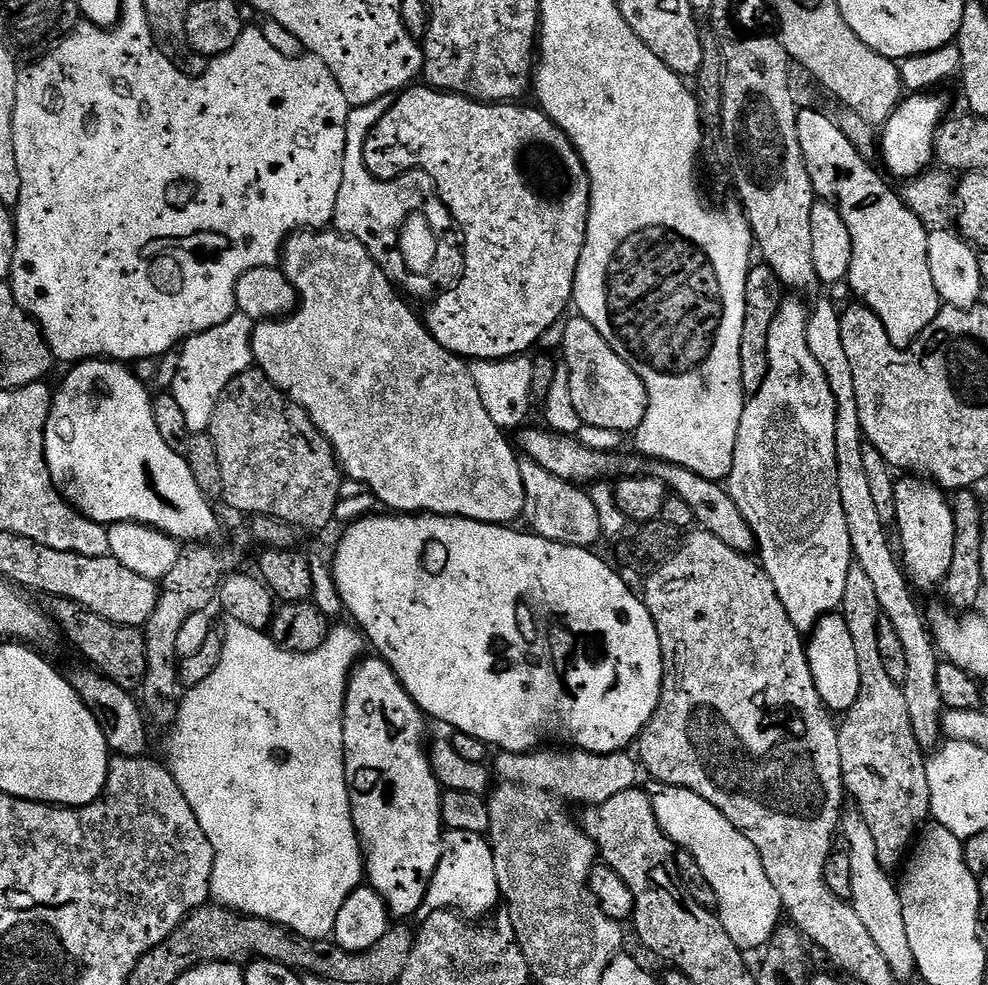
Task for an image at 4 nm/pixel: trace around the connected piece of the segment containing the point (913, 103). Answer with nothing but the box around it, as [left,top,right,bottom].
[878,93,947,180]

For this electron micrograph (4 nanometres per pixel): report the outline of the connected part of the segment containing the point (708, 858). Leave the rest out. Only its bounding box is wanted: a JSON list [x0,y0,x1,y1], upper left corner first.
[651,784,782,946]

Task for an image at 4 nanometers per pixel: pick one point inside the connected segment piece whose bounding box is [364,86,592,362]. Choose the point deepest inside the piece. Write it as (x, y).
(521, 250)

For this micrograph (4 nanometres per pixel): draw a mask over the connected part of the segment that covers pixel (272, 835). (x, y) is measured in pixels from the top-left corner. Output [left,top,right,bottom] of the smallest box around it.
[166,620,366,940]

